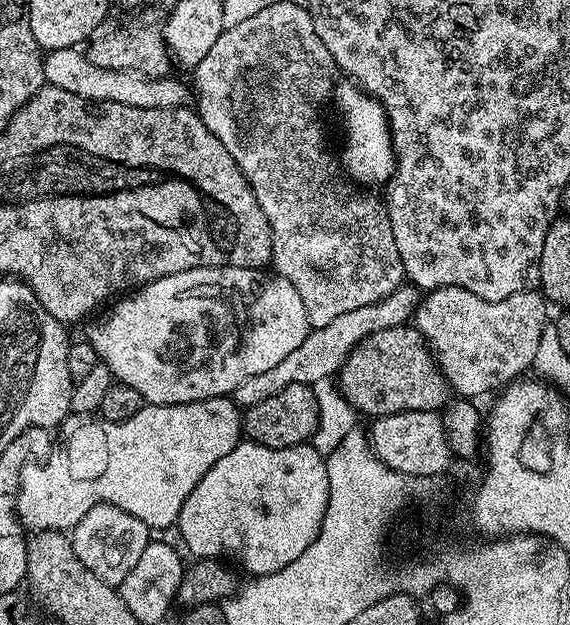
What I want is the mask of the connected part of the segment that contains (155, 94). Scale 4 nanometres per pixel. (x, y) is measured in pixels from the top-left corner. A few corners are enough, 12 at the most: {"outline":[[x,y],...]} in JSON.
{"outline":[[48,52],[44,79],[78,98],[182,108],[189,85]]}

